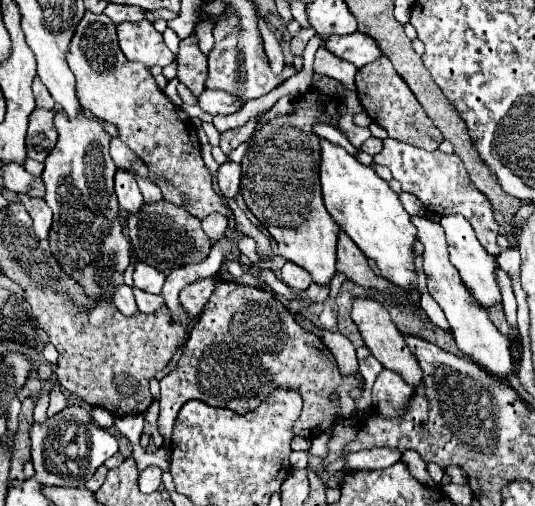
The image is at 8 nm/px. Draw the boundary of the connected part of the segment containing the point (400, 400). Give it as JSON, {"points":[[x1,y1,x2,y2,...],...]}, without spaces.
{"points":[[386,368,376,376,372,386,372,402,386,418,402,416,406,412,406,400,410,400,410,394,412,386,408,386,402,376]]}

